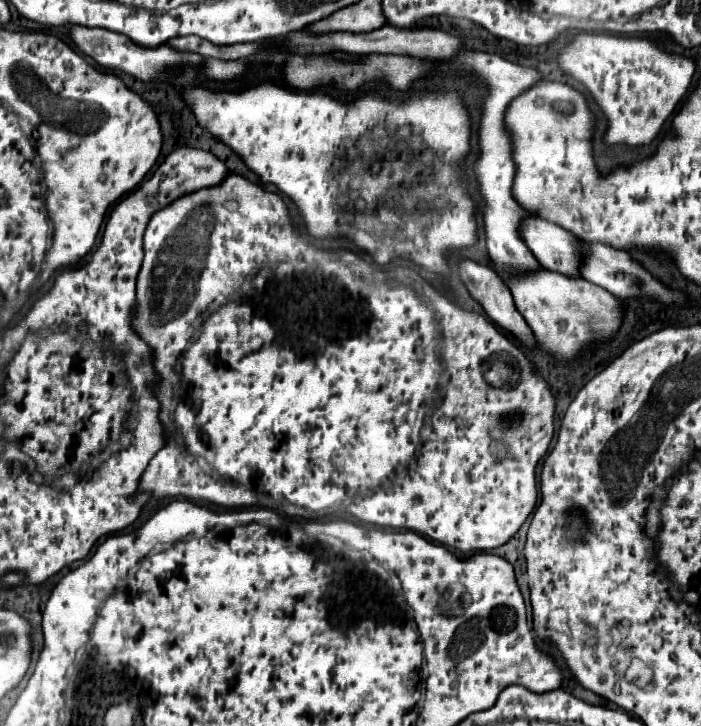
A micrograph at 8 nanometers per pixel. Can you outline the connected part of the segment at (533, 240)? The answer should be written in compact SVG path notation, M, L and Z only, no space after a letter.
M534 214L520 222L520 238L524 238L524 244L540 266L568 276L578 276L580 252L576 250L576 240L572 236L574 234L568 230Z

